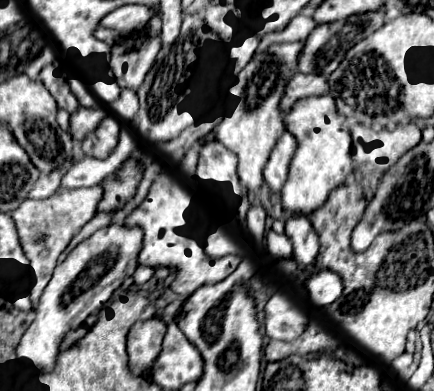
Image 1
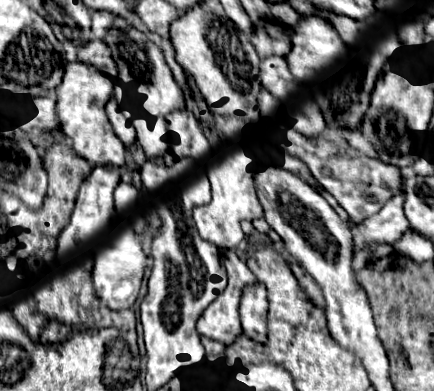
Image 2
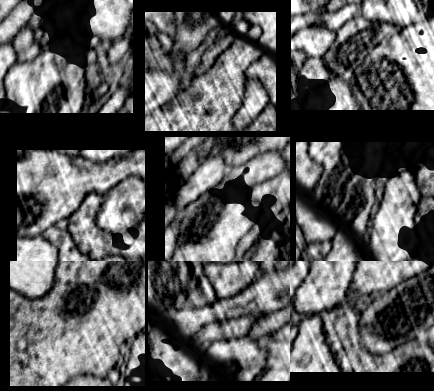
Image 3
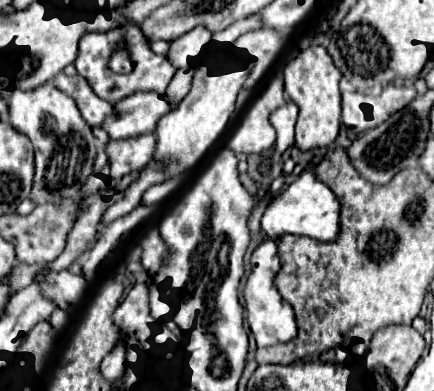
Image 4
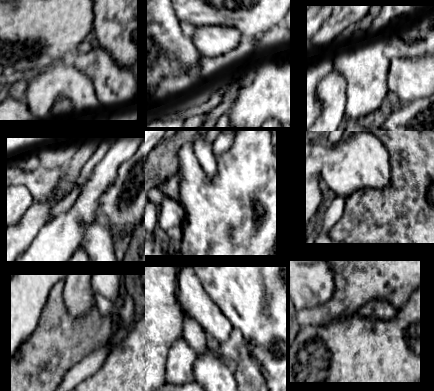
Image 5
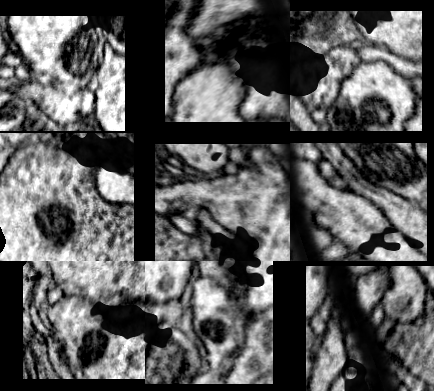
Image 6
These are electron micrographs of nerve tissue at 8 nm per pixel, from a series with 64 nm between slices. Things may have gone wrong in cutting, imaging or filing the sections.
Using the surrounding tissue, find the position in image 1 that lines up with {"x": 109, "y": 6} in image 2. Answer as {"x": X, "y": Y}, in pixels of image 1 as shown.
{"x": 276, "y": 45}

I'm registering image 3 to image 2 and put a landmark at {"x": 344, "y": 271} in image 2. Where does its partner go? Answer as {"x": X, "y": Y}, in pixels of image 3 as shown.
{"x": 170, "y": 41}

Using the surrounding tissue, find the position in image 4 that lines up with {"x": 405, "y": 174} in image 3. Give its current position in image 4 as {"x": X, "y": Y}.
{"x": 261, "y": 245}

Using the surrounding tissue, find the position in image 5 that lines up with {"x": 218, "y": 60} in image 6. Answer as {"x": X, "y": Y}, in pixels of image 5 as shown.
{"x": 319, "y": 73}

